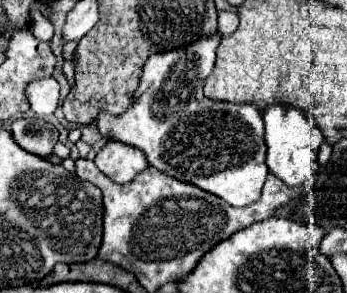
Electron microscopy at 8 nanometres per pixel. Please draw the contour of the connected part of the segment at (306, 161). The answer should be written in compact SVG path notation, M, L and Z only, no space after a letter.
M269 105L263 113L265 119L265 143L267 143L267 165L273 175L283 179L289 187L307 183L317 171L317 153L323 143L323 133L311 123L305 111L293 105Z

